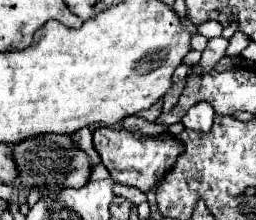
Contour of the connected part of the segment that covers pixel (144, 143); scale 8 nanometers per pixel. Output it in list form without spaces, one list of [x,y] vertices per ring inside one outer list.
[[[96,128],[94,130],[94,148],[102,158],[102,164],[108,168],[110,176],[118,184],[136,186],[142,192],[152,190],[158,182],[172,170],[176,158],[182,154],[182,144],[172,134],[162,136],[136,136],[128,130],[114,130],[114,128]]]

